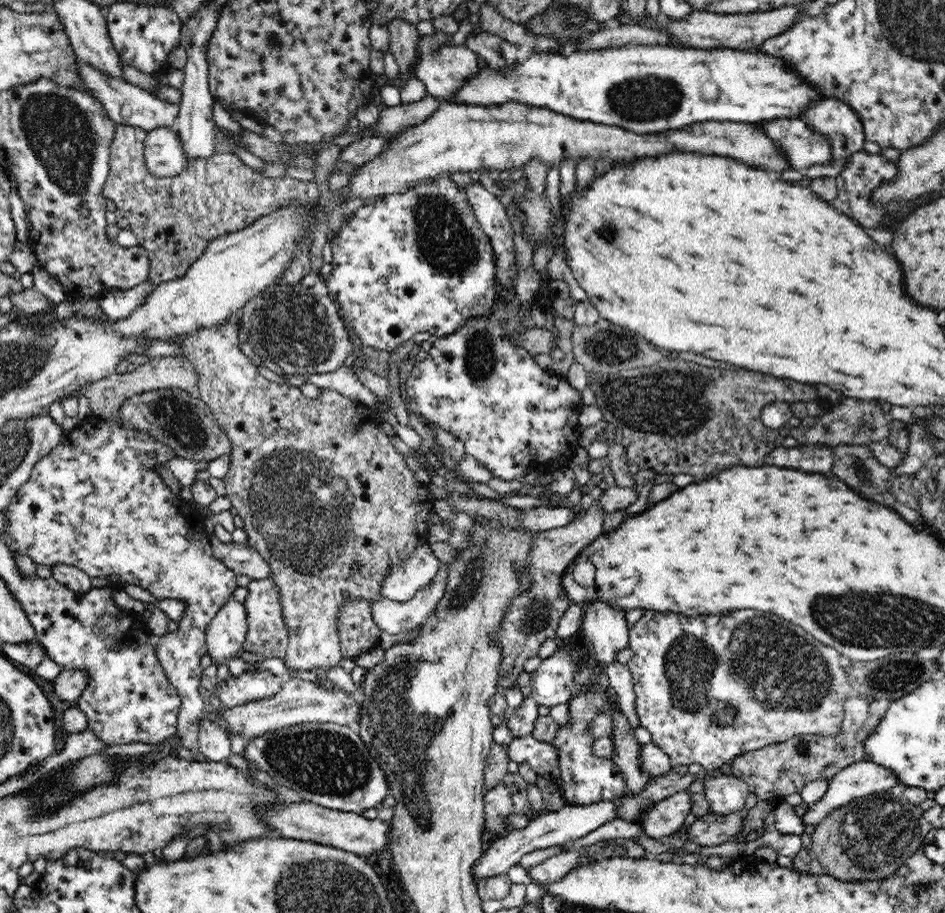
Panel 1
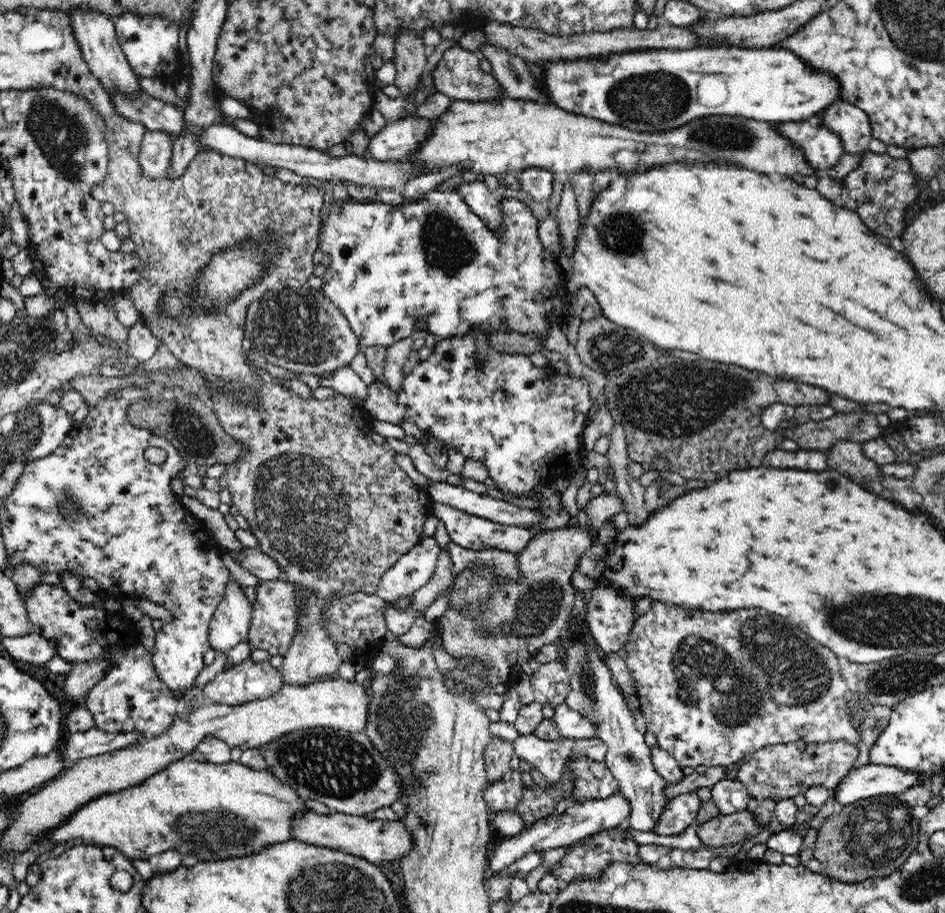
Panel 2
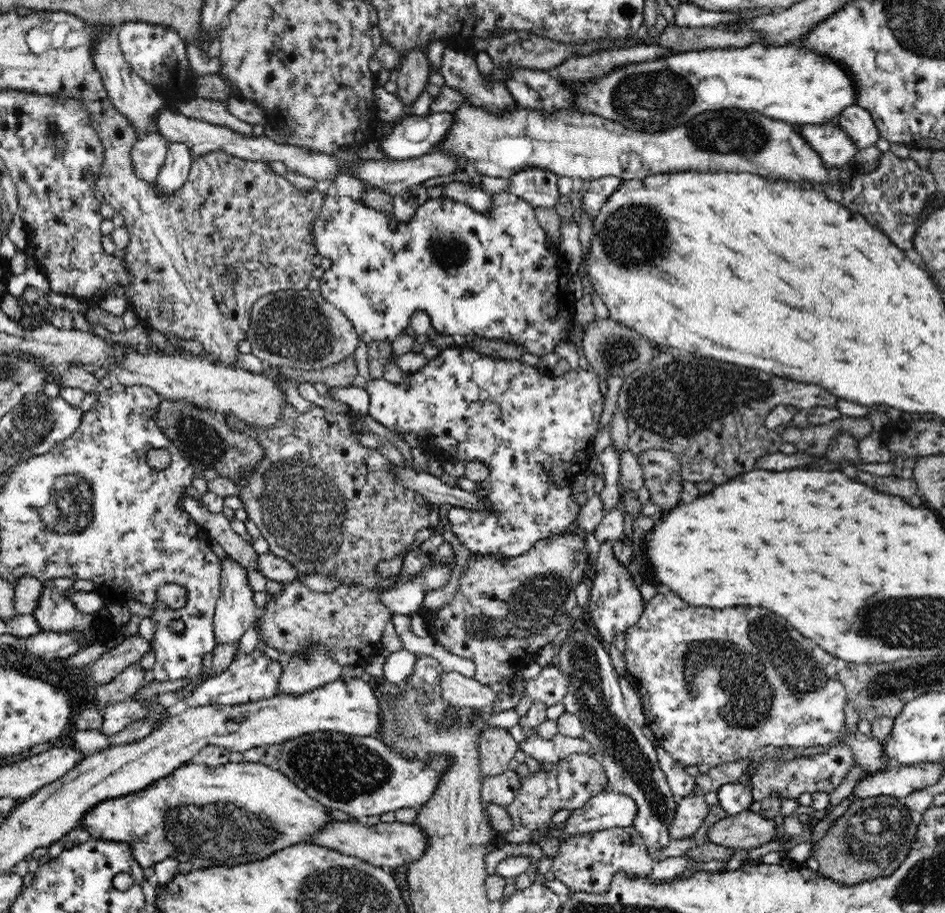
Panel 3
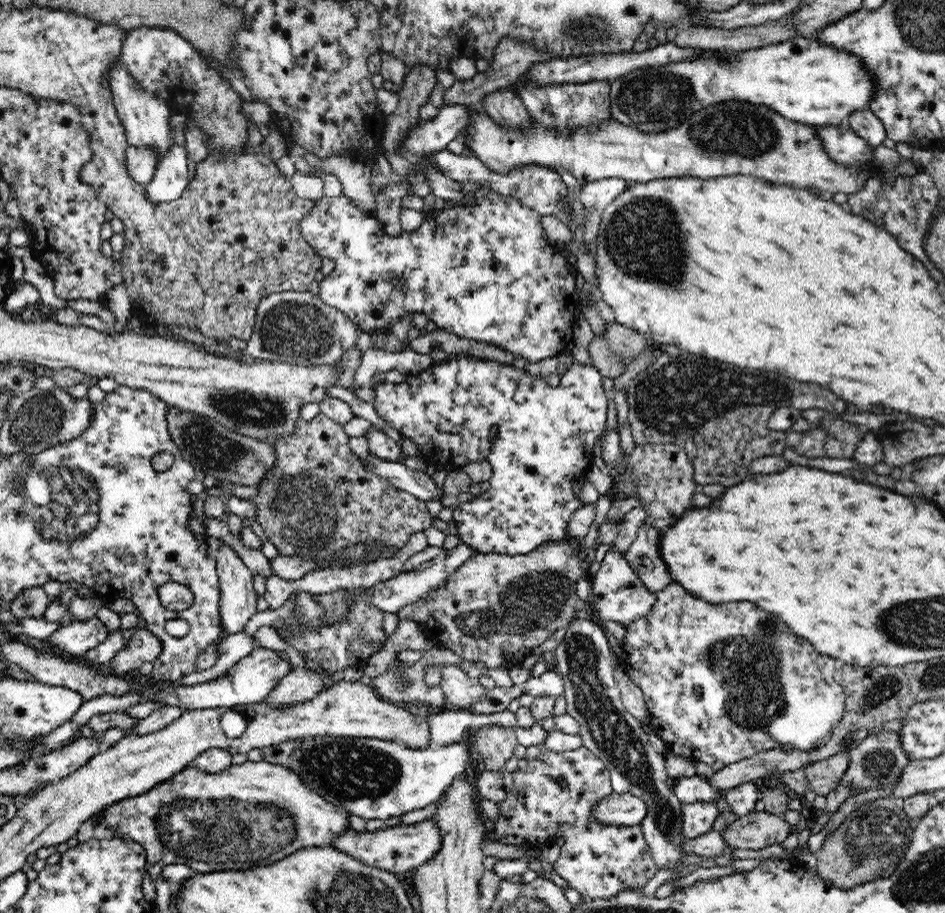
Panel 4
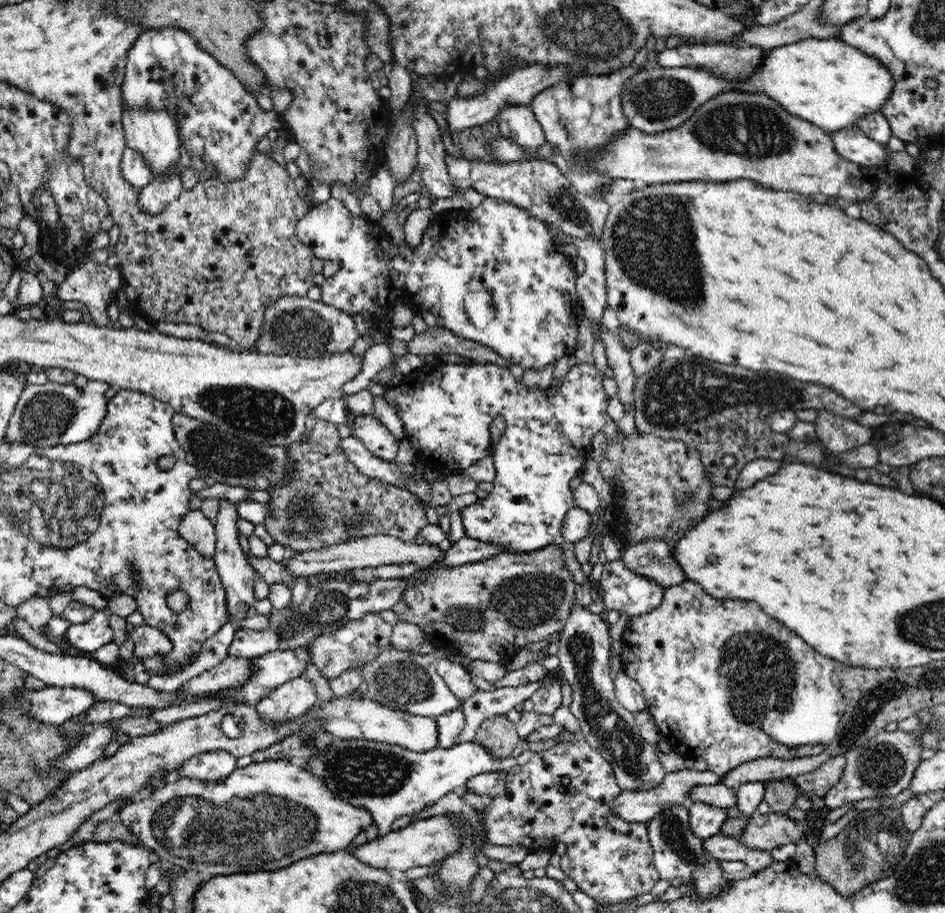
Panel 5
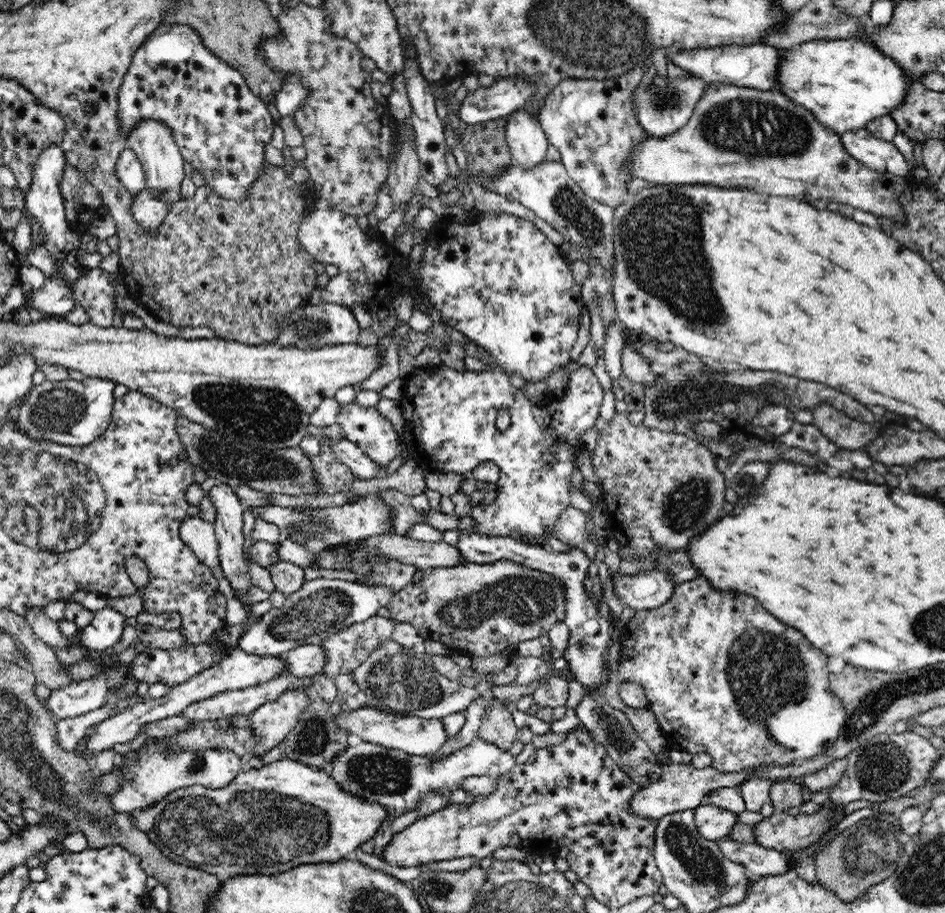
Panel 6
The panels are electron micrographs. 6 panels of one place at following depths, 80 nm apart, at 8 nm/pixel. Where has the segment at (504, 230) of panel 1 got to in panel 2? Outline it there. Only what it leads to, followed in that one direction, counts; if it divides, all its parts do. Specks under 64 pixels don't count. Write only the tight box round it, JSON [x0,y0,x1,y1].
[455,181,502,233]

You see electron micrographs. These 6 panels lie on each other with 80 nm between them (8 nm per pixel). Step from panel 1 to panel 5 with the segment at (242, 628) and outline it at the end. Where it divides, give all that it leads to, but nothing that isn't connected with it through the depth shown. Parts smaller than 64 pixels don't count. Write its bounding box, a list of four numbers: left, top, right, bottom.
[214,497,257,619]

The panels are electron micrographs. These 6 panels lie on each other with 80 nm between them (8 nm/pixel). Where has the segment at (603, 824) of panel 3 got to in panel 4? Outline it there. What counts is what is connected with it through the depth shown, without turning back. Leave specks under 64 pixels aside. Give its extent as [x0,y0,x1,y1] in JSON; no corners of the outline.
[594,791,646,825]

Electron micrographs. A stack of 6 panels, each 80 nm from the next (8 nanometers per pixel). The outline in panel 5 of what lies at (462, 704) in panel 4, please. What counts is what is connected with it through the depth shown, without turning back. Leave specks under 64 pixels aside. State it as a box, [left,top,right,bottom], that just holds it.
[436,655,477,701]

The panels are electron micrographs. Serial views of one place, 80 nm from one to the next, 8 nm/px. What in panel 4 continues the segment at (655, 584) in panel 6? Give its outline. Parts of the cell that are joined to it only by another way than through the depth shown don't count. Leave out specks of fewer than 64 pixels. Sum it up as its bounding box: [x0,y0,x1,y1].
[589,548,656,630]

